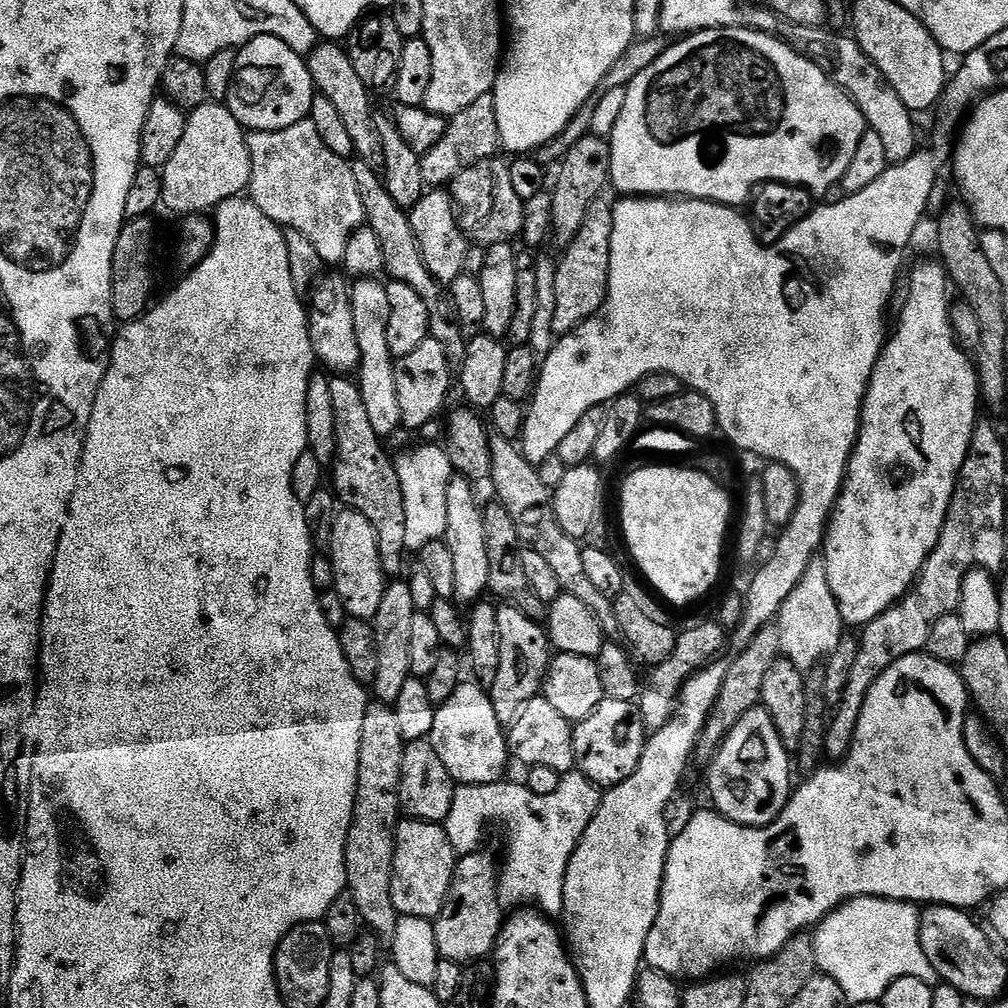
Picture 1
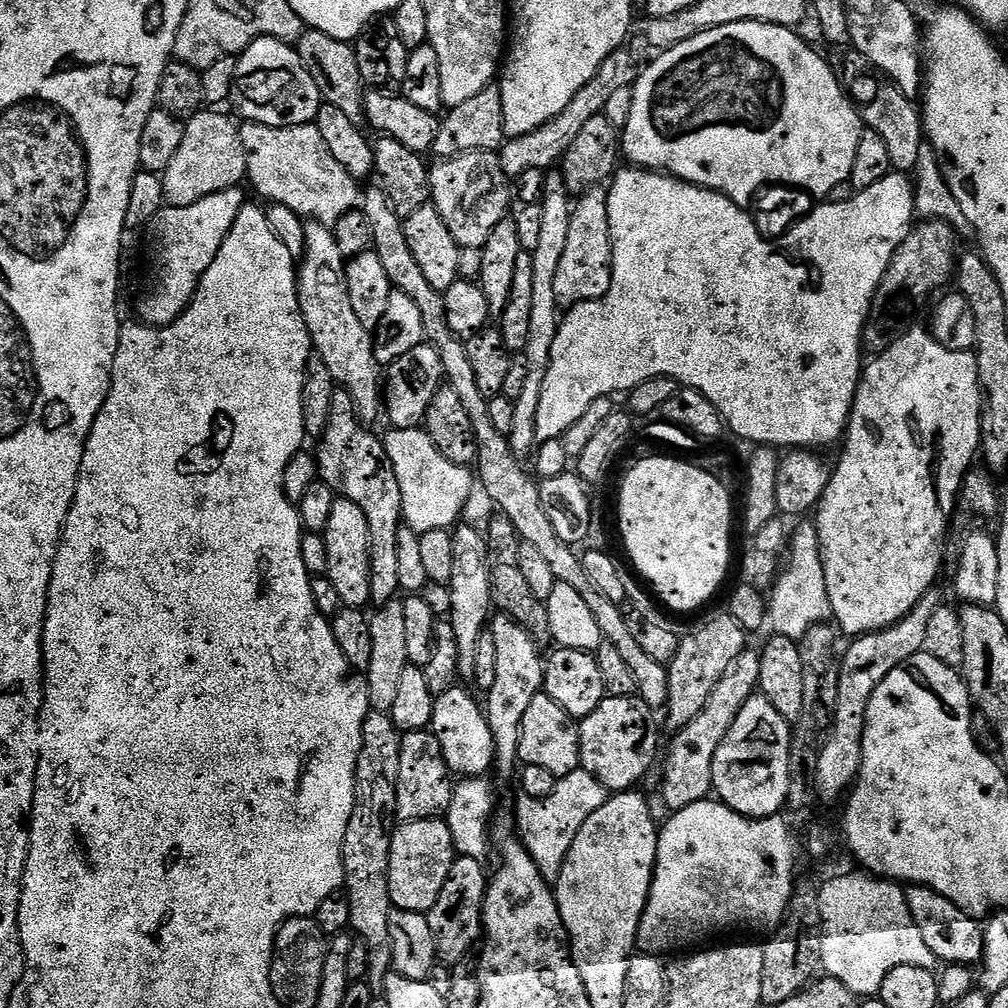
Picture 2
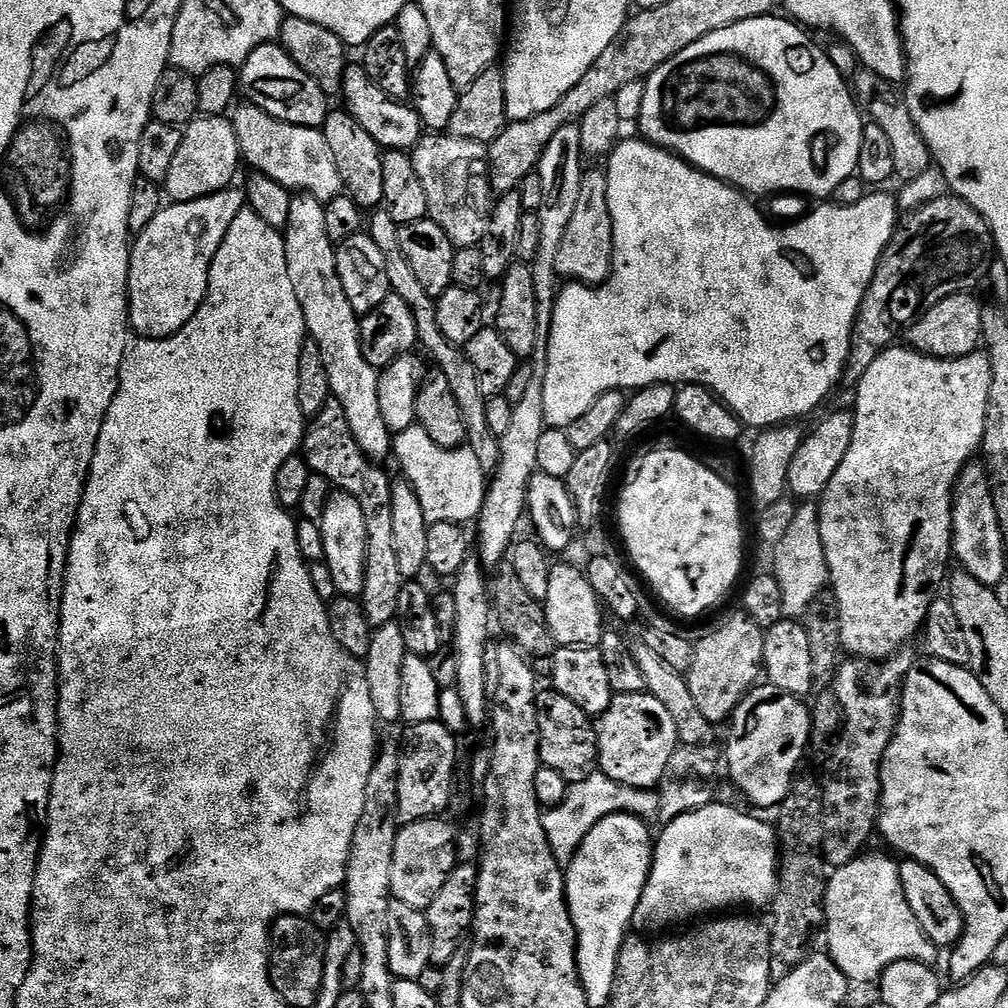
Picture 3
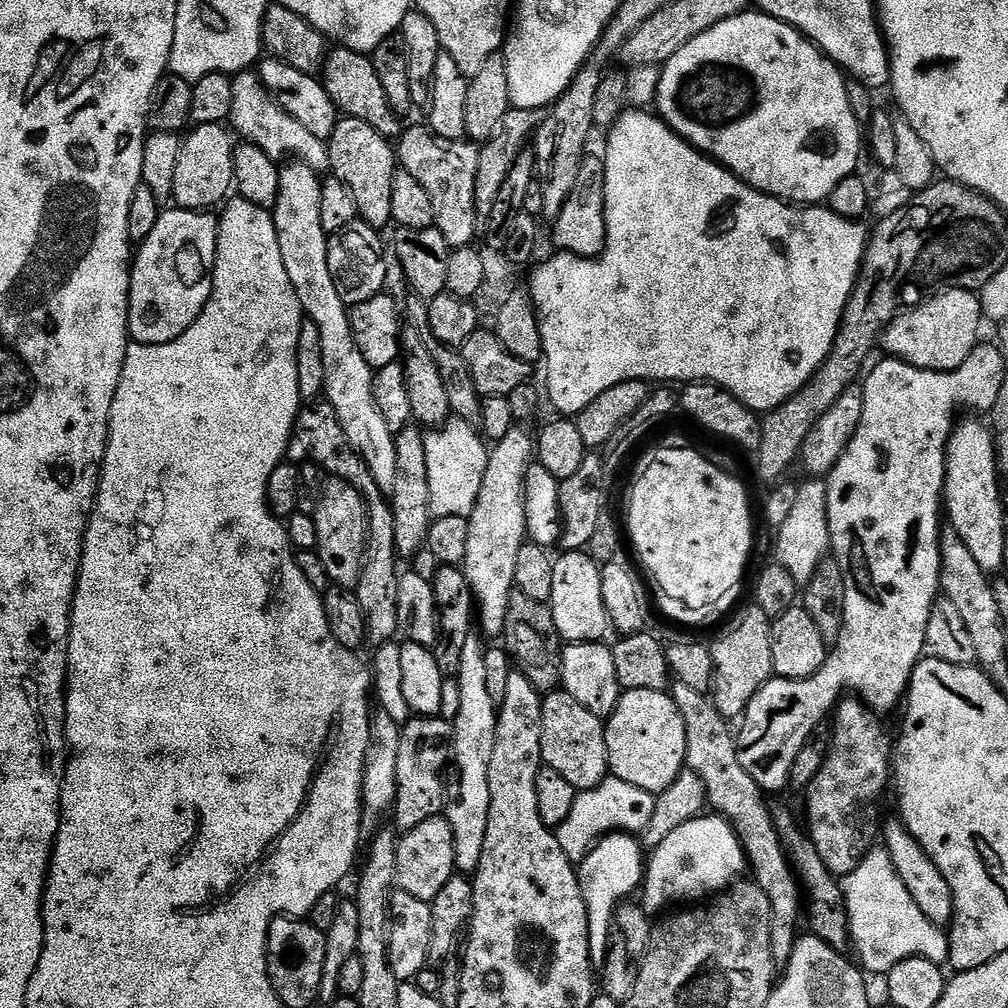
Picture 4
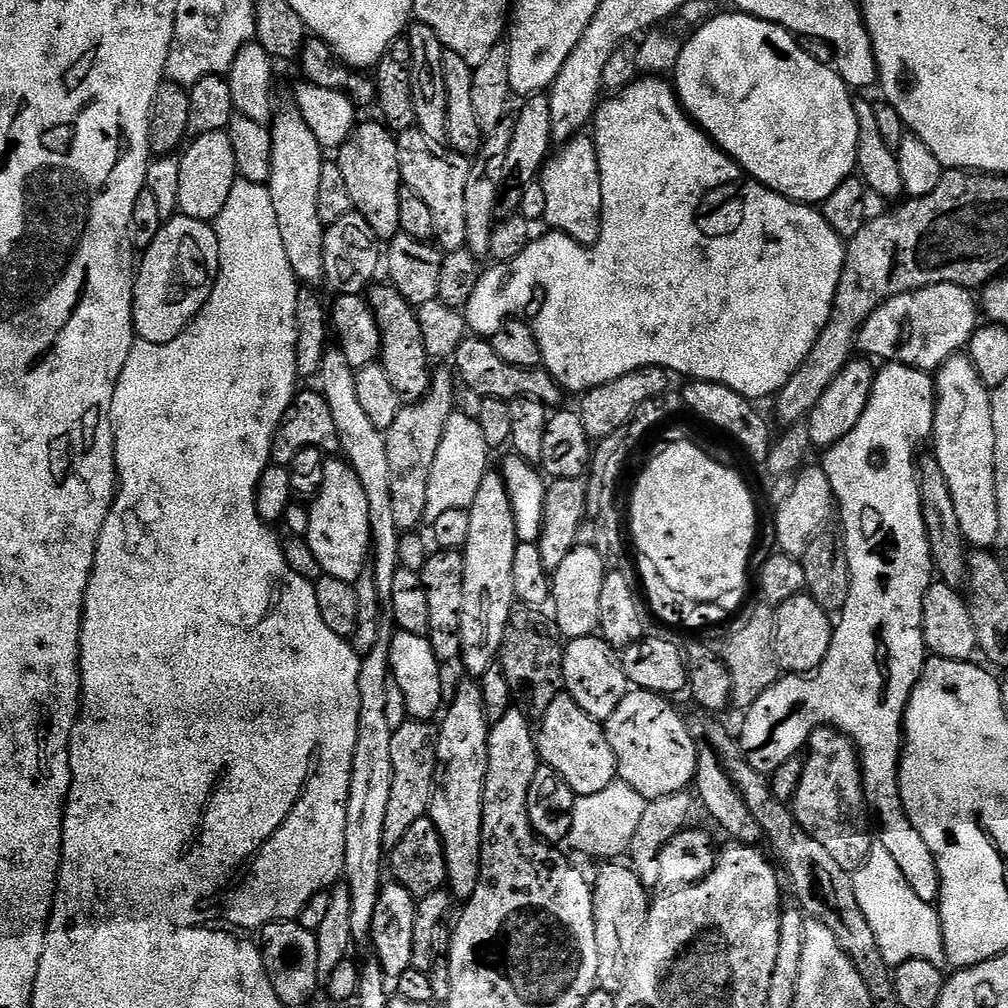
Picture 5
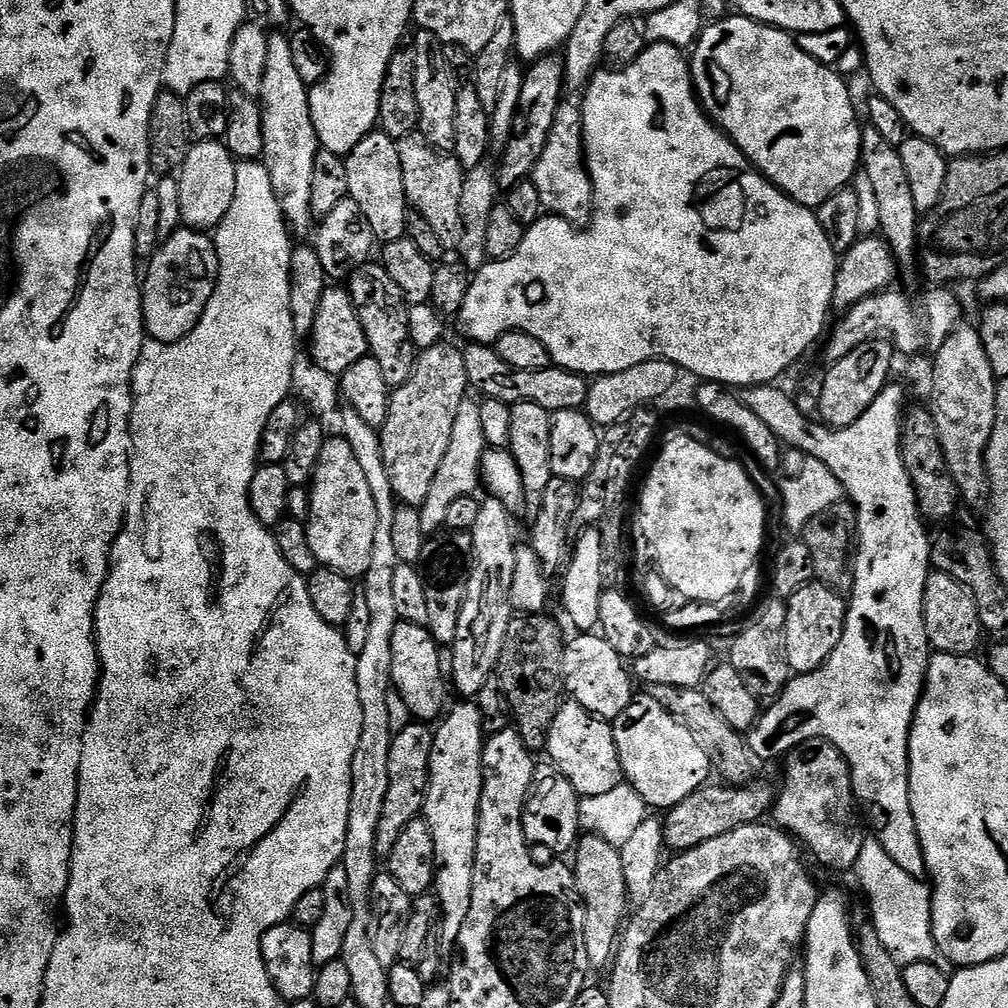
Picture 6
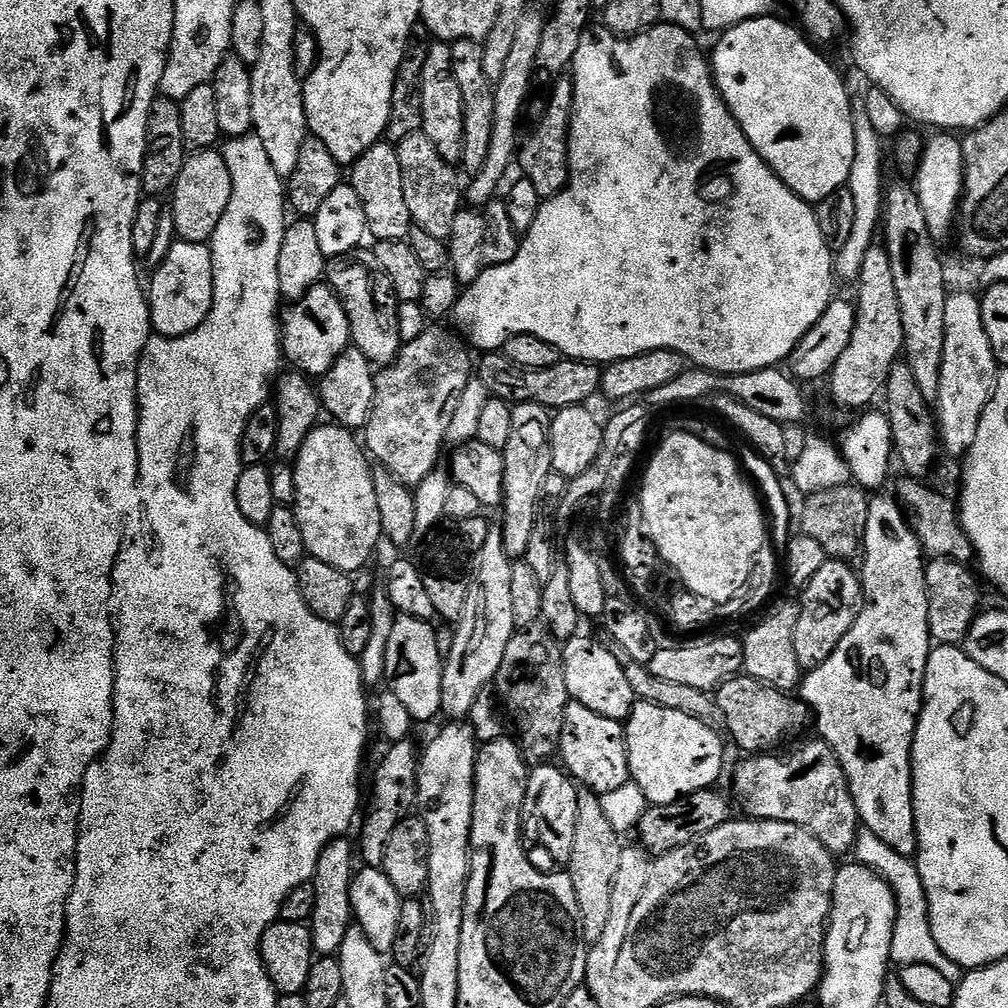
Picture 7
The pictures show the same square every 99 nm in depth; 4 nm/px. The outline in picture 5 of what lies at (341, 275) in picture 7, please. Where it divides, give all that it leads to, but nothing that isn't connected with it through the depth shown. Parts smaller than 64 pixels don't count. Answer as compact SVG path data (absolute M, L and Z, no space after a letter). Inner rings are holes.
M373 283L366 292L368 305L378 322L378 330L382 334L379 363L383 364L386 375L390 377L390 382L394 385L394 390L398 390L398 398L401 405L417 404L432 386L434 364L426 354L426 342L422 342L422 329L418 327L418 318L416 317L414 305L406 302L406 298L402 298L402 294L398 294L398 290L392 287L391 283L380 283Z

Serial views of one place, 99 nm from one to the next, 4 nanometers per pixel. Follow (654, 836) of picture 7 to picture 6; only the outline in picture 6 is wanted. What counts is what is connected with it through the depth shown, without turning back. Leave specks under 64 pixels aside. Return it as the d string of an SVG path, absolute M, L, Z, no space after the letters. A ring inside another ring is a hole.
M712 782L690 794L690 798L667 809L665 816L668 817L662 820L665 849L676 854L689 852L694 846L702 846L702 842L710 842L710 838L722 838L722 834L730 834L730 830L738 830L743 824L763 821L767 817L764 815L773 811L778 792L768 784L759 784L725 786L720 782Z

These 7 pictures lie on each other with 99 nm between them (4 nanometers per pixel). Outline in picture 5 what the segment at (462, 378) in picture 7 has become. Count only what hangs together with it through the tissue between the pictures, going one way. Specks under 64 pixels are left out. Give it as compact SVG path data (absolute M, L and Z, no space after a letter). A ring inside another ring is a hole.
M440 366L433 371L432 386L417 404L405 404L394 426L386 433L386 454L390 458L390 498L394 498L394 522L402 530L416 530L425 523L426 489L430 487L430 470L434 454L442 443L442 434L456 404L458 380L453 369Z

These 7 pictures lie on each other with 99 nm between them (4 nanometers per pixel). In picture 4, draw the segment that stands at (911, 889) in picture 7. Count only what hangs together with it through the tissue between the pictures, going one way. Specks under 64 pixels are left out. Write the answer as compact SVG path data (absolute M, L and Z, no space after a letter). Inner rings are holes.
M873 847L867 852L854 871L842 880L844 891L844 905L848 911L848 935L851 947L856 947L855 959L859 967L865 973L880 972L886 974L894 966L898 966L903 960L922 959L928 960L931 964L941 966L948 964L948 937L945 929L939 924L930 922L922 910L918 910L918 902L910 898L910 890L902 886L902 878L894 870L894 862L890 862L890 854L883 847Z

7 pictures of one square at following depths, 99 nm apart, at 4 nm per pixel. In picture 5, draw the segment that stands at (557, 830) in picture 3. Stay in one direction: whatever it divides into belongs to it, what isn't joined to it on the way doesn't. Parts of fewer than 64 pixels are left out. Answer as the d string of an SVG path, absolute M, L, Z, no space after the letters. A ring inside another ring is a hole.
M623 782L606 786L606 790L598 790L598 794L577 796L567 847L584 856L597 856L600 862L612 862L623 857L634 842L634 834L642 823L642 814L646 814L647 805L648 801L638 794L638 790Z

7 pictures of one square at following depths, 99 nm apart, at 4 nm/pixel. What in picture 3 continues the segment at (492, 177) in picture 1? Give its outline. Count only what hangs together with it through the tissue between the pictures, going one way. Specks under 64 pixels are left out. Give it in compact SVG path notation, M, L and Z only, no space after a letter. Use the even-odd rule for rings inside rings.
M425 134L410 155L426 190L431 220L446 230L457 249L477 247L488 232L494 203L492 183L488 180L487 147L451 134Z

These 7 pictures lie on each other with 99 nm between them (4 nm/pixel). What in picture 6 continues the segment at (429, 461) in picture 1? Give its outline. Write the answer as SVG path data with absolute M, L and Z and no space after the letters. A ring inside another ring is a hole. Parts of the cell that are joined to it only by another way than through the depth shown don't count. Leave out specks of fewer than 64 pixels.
M465 398L462 406L458 406L458 418L454 418L454 431L450 433L450 446L446 446L446 458L442 458L442 466L438 466L434 482L430 482L430 495L420 508L424 533L439 533L444 528L446 514L452 503L463 496L473 495L477 491L475 488L481 487L480 463L485 451L479 403L475 399Z

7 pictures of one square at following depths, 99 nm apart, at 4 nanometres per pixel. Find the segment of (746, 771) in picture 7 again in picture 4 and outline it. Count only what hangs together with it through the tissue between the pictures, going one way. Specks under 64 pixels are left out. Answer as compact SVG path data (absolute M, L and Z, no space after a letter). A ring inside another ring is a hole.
M844 698L834 709L832 724L832 745L816 772L816 777L808 784L808 825L806 831L812 837L814 846L826 862L826 866L837 878L849 876L862 862L867 852L871 852L877 843L876 835L881 835L880 799L884 796L884 787L890 784L890 769L894 764L894 740L880 725L881 717L873 712L859 698Z

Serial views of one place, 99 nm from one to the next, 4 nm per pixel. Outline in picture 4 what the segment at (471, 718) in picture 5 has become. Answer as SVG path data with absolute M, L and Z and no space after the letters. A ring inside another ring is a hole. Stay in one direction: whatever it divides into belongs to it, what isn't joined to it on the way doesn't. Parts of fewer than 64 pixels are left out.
M475 635L466 638L462 666L454 677L458 686L458 714L450 724L450 760L456 763L456 793L453 796L451 793L442 813L452 833L456 872L460 874L475 873L482 858L482 842L486 838L486 822L490 814L488 763L494 750L498 715L498 702L490 698L490 689L486 686L486 648L476 640Z

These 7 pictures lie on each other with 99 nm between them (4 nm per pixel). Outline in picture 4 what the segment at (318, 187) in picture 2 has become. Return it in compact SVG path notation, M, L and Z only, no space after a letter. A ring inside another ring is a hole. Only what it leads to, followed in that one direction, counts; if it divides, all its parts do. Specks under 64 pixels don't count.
M255 71L235 73L232 76L232 85L234 86L234 106L230 106L228 120L235 135L241 141L258 146L258 150L265 152L271 160L284 162L289 158L295 158L299 163L310 166L317 174L329 171L327 143L310 134L310 130L302 126L302 122L294 119L265 88Z

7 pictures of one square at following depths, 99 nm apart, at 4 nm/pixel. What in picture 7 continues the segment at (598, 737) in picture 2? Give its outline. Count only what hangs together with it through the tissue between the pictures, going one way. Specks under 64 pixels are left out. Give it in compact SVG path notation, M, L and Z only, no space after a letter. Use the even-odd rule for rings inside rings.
M637 703L626 721L628 761L632 770L631 783L646 794L649 805L678 802L683 796L717 783L715 780L724 772L725 737L720 737L712 727L709 721L691 716L689 712Z

